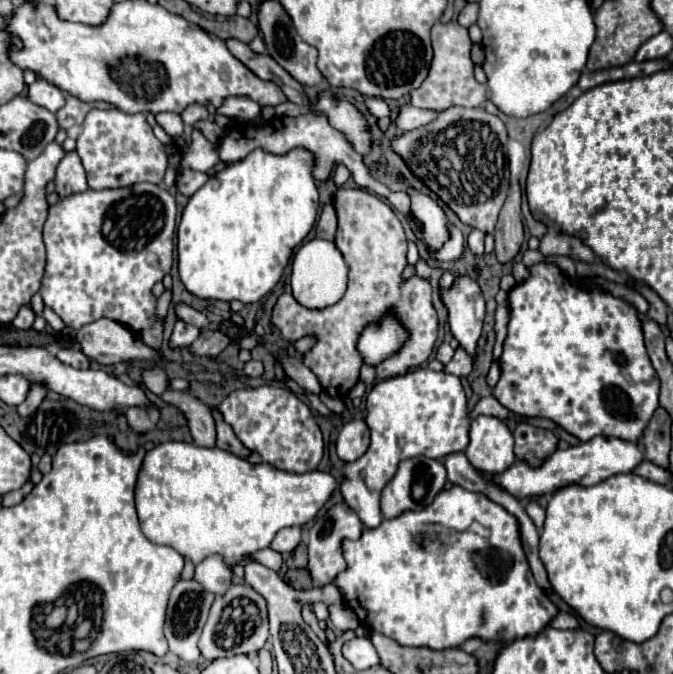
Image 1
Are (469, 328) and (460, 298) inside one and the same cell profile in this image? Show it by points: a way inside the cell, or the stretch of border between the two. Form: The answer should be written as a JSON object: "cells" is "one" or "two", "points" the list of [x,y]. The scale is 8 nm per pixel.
{"cells":"one","points":[[467,313]]}

